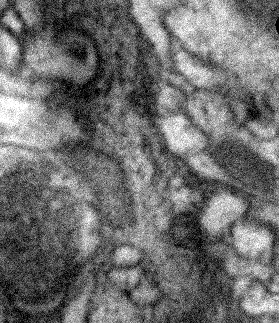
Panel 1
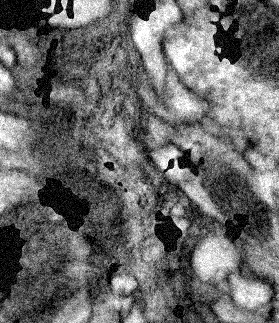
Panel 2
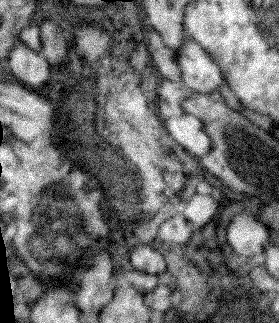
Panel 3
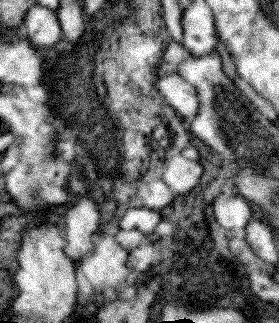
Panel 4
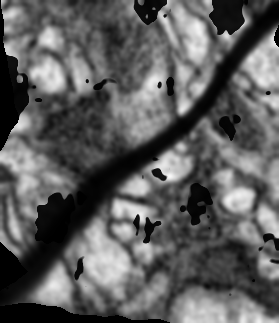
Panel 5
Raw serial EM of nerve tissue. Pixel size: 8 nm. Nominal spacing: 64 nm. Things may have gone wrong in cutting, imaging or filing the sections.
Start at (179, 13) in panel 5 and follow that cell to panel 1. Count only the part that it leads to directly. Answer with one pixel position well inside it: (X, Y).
(202, 75)

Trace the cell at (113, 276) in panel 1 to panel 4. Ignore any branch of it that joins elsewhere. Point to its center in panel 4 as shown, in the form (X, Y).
(131, 239)

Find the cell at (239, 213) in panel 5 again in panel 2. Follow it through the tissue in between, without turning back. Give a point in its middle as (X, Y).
(214, 256)

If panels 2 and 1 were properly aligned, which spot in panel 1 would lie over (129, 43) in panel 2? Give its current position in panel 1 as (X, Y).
(126, 16)

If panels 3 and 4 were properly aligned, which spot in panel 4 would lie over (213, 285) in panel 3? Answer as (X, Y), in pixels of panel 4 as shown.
(194, 250)

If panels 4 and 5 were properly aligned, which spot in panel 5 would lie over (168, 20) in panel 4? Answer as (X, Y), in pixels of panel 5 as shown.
(170, 41)

